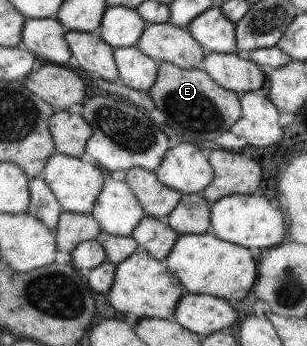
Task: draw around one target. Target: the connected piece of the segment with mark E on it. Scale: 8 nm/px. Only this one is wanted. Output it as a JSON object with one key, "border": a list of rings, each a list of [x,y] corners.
{"border":[[[159,63],[156,79],[146,92],[155,108],[160,110],[160,113],[165,113],[164,123],[168,123],[170,127],[180,127],[176,130],[167,128],[165,133],[168,149],[184,142],[187,137],[203,137],[204,140],[213,141],[221,133],[228,133],[231,125],[241,116],[239,95],[219,87],[203,70],[181,69],[172,63]]]}

